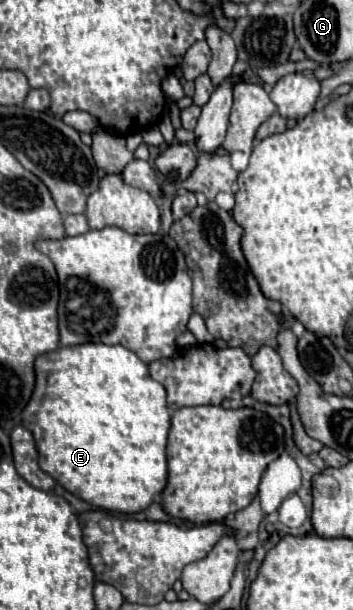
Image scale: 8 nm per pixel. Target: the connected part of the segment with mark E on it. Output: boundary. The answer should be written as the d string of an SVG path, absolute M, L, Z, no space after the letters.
M85 343L85 345L73 345L73 347L61 347L55 349L51 353L43 353L37 357L35 361L35 373L37 373L37 383L31 395L31 401L27 403L27 407L23 409L23 425L33 433L35 443L37 443L37 451L39 451L39 465L43 467L45 473L49 473L61 487L65 487L69 493L81 497L83 501L113 511L113 513L141 513L145 511L153 499L163 493L165 485L167 485L167 457L165 457L165 449L167 449L167 433L171 427L171 415L167 409L167 395L161 383L157 383L155 379L151 379L149 375L149 367L129 349L121 347L121 345L103 345L103 343Z

